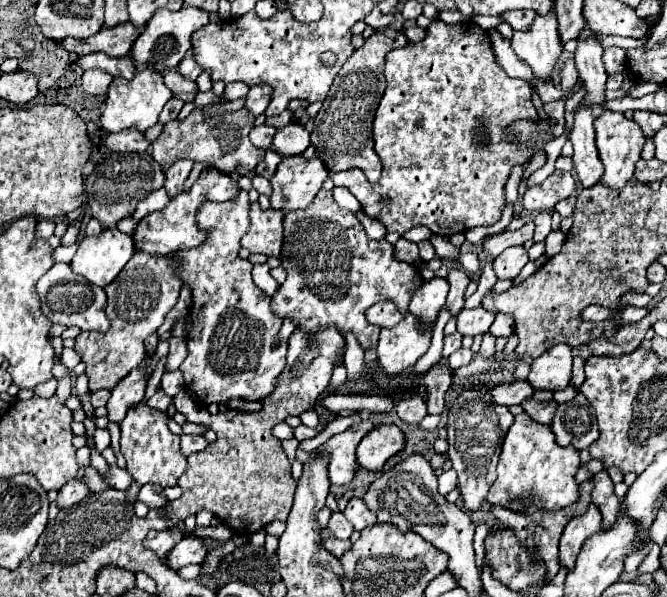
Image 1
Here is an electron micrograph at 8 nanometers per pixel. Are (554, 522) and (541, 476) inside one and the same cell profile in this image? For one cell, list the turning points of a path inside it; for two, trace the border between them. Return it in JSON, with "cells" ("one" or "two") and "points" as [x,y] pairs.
{"cells":"two","points":[[488,506],[500,506],[516,513],[525,514],[534,514],[536,511],[541,510],[556,512],[578,501],[580,496],[579,485]]}

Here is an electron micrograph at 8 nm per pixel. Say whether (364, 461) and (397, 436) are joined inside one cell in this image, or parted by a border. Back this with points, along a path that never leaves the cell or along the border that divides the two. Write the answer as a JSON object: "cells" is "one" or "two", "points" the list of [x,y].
{"cells":"one","points":[[387,445]]}

